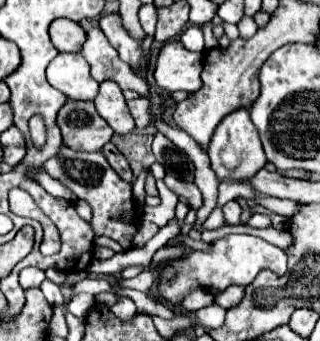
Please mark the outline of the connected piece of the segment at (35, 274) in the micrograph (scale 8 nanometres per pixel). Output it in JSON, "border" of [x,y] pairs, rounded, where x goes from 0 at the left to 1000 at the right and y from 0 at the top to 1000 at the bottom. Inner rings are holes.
{"border":[[[78,786],[66,792],[66,809],[59,809],[59,827],[78,850],[122,839],[134,821],[141,821],[141,798],[122,786]]]}

